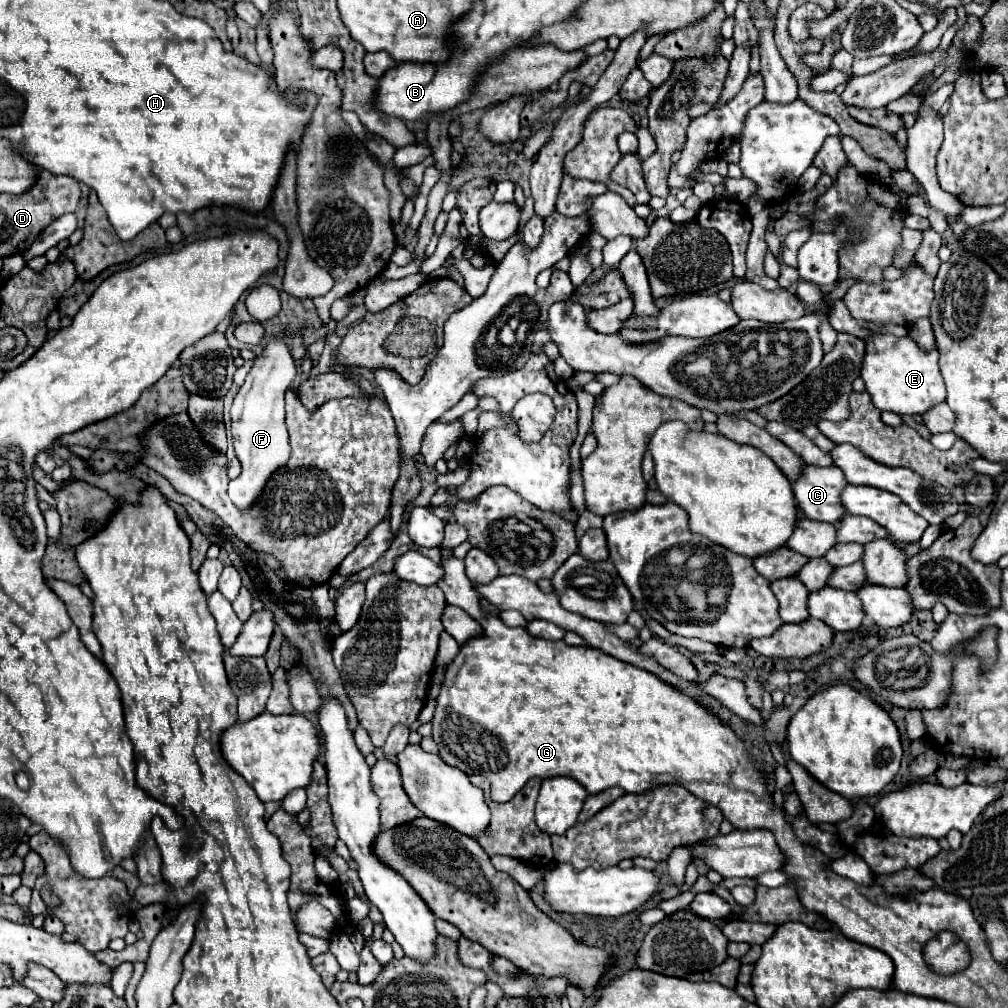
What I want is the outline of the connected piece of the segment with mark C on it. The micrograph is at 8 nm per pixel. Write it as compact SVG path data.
M804 464L800 476L792 482L792 492L796 498L796 506L800 512L810 518L810 520L820 520L820 522L830 522L836 524L838 518L844 516L844 508L840 506L840 490L846 486L842 470L838 466L812 466Z

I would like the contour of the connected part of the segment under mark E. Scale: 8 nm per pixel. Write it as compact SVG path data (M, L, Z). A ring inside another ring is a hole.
M870 334L866 338L860 378L864 380L866 392L872 396L872 404L878 410L914 416L924 414L932 406L946 400L946 388L938 368L938 352L922 350L910 336L898 338L892 334Z

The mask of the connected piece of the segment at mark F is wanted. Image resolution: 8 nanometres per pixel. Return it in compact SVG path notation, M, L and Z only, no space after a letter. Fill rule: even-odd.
M272 336L262 354L254 360L246 382L240 386L232 402L232 440L236 458L242 464L242 474L236 480L230 480L228 496L238 510L248 510L254 506L254 502L262 496L270 476L290 460L290 440L284 422L284 396L296 374L296 360L290 352L286 336Z

